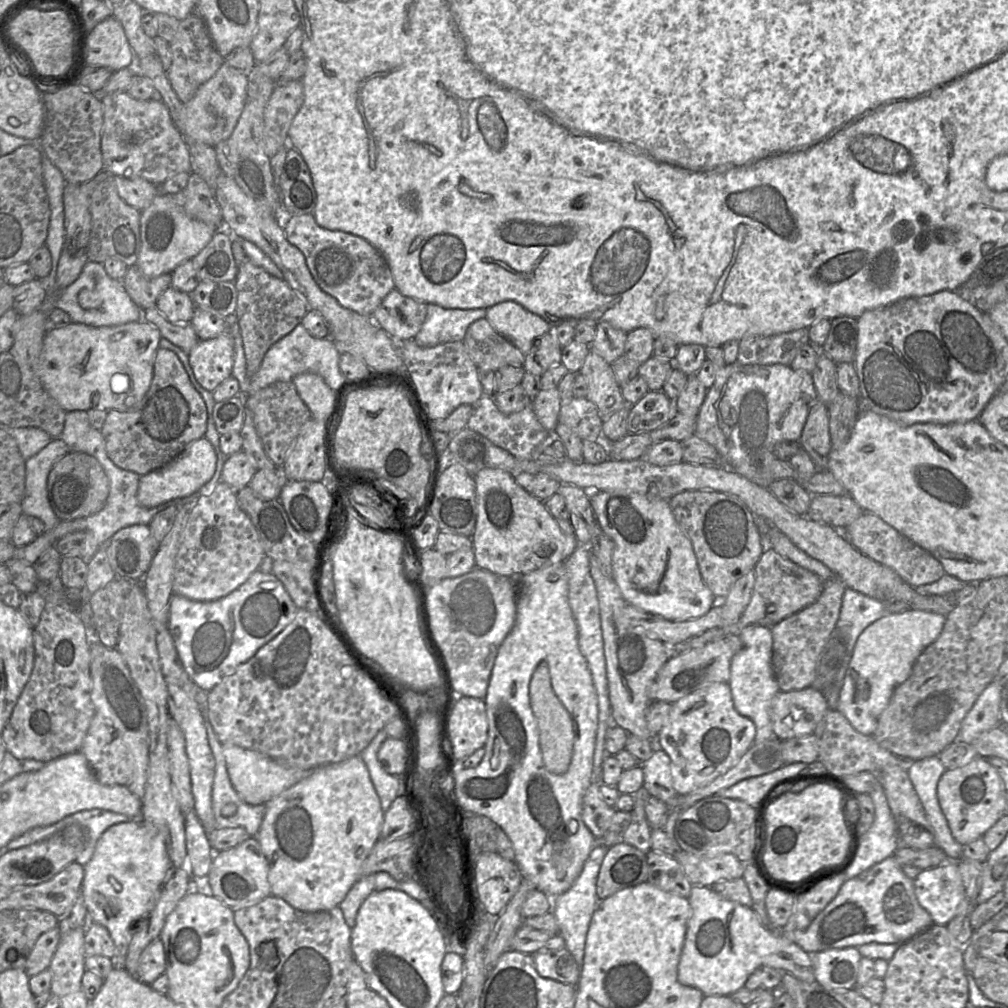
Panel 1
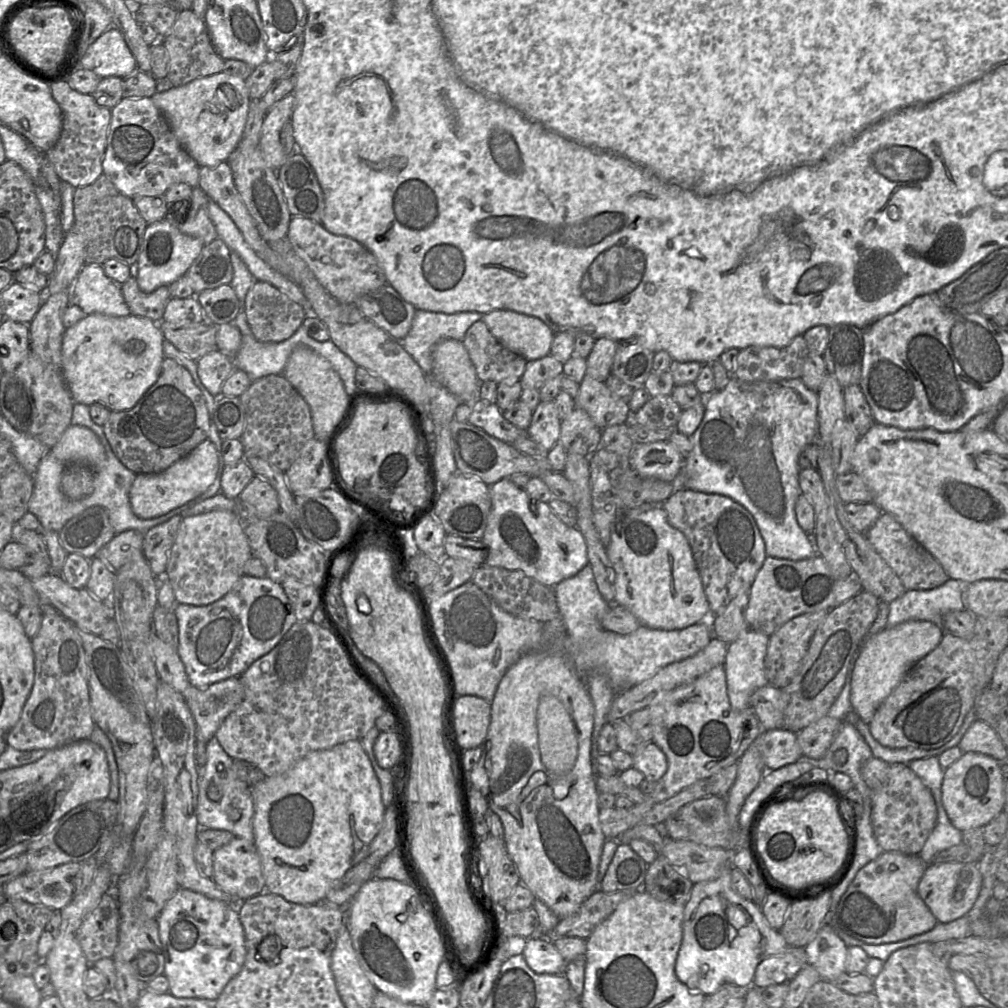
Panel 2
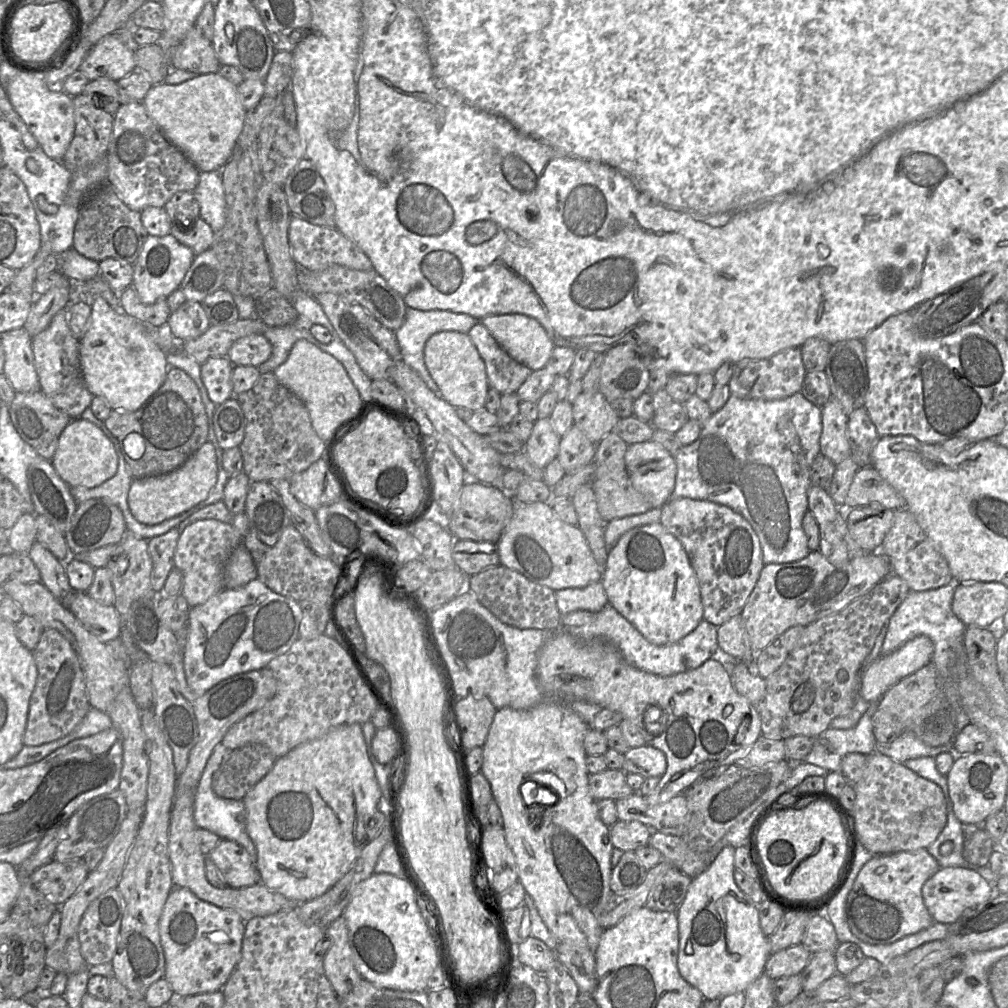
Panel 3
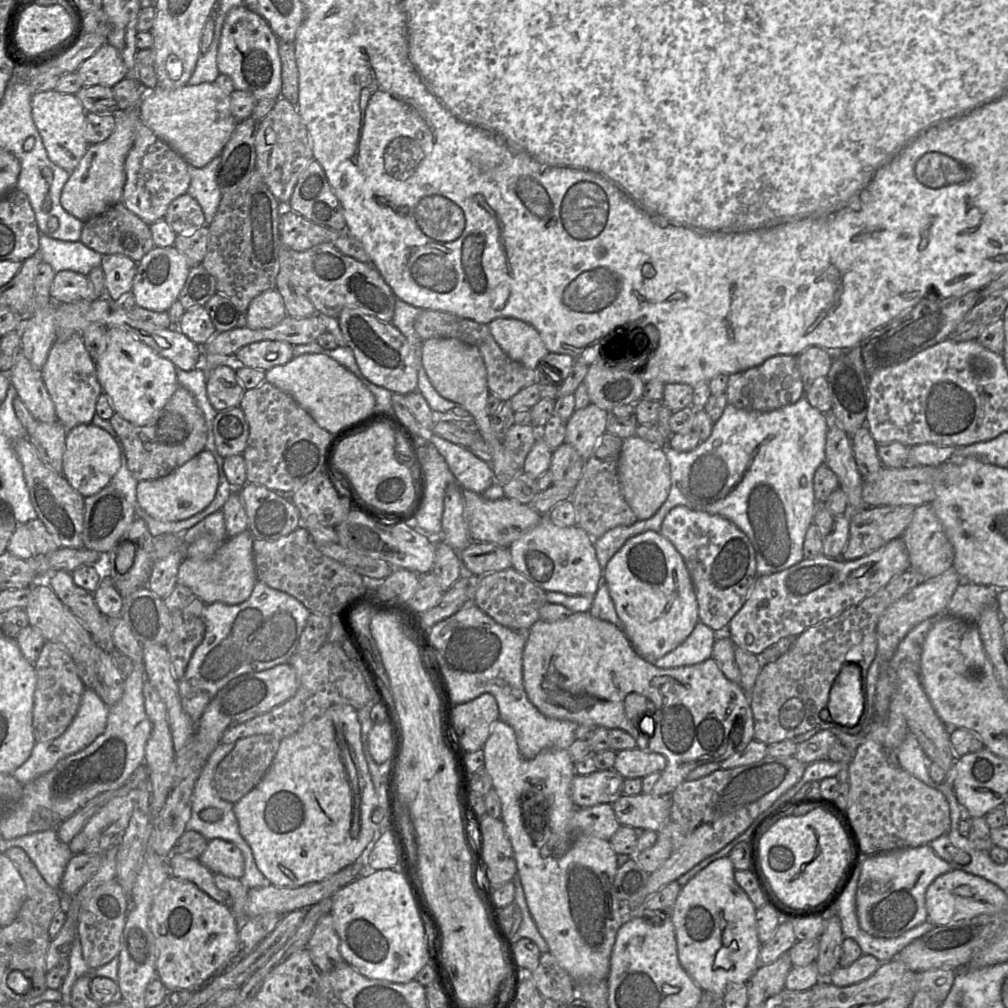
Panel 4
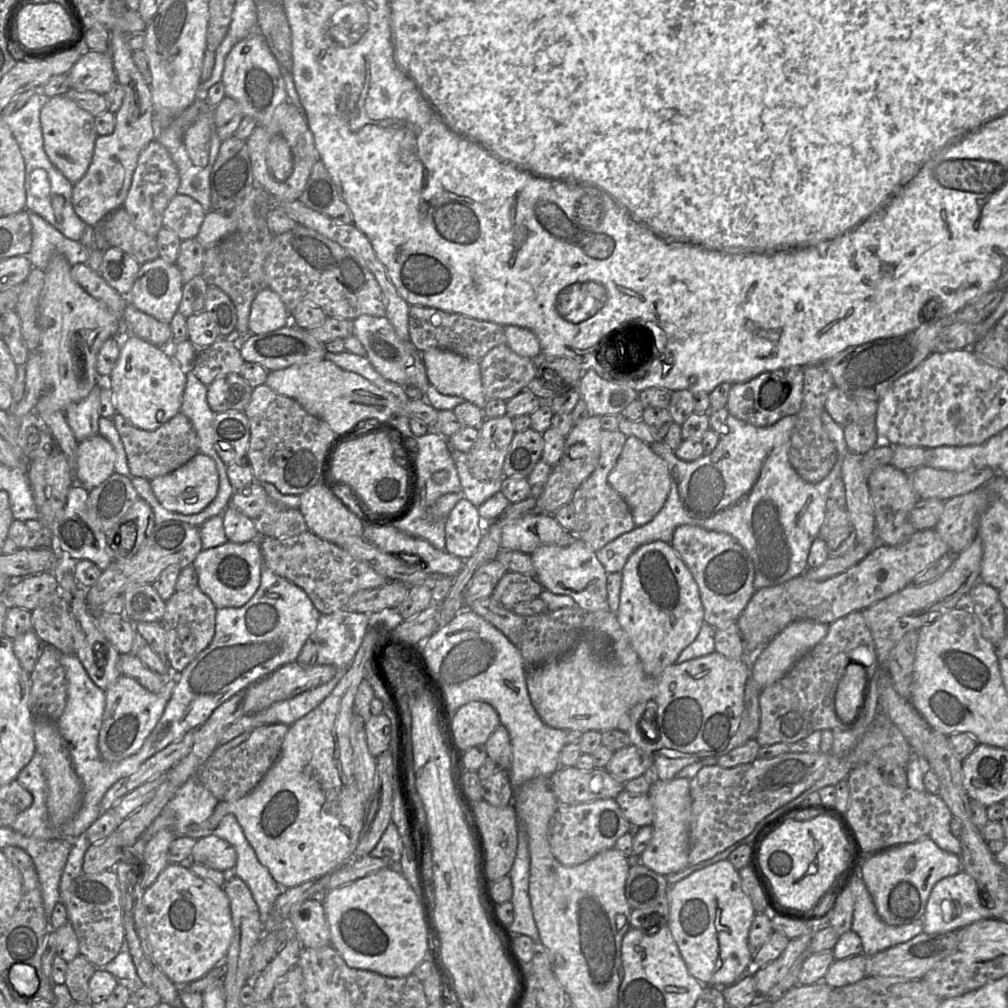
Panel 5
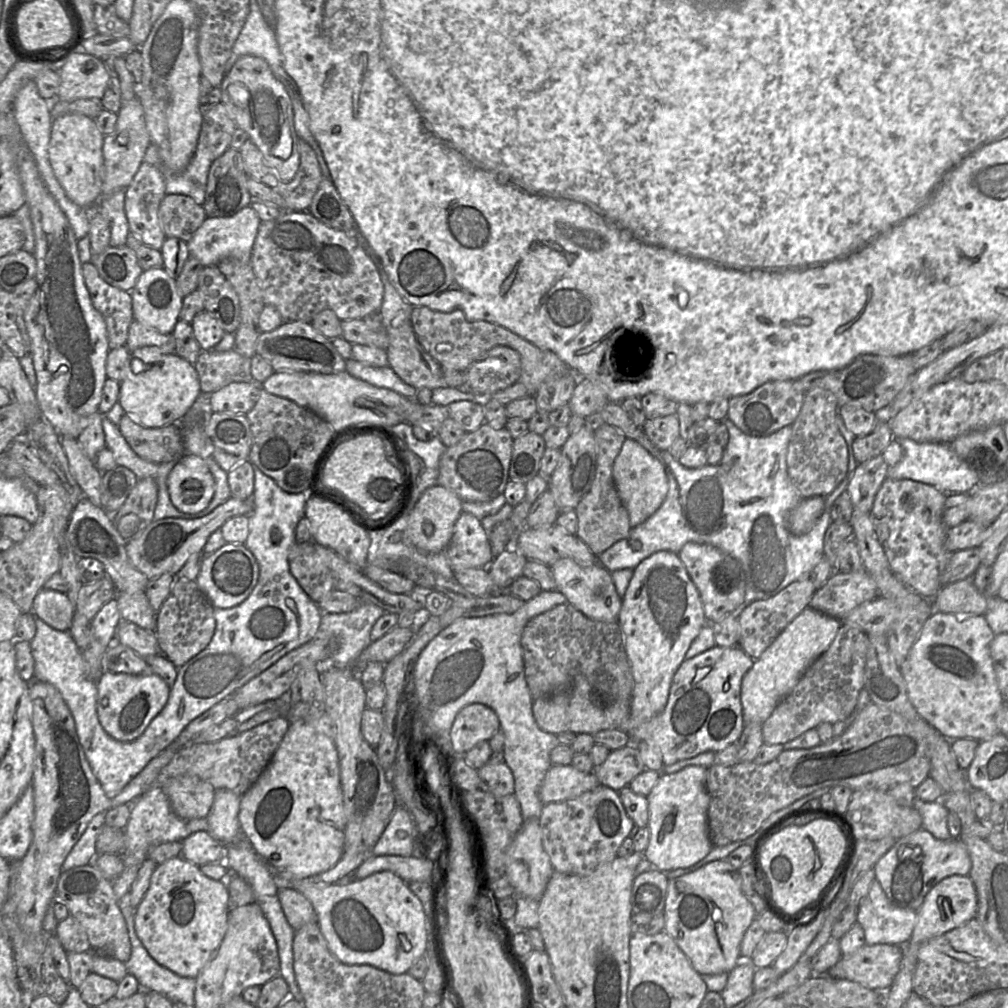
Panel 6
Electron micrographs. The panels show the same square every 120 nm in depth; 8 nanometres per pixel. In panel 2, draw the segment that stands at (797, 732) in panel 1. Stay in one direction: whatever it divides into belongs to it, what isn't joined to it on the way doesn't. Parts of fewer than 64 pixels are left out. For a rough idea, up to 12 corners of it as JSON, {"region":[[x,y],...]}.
{"region":[[769,683],[750,707],[763,730],[783,729],[786,691]]}

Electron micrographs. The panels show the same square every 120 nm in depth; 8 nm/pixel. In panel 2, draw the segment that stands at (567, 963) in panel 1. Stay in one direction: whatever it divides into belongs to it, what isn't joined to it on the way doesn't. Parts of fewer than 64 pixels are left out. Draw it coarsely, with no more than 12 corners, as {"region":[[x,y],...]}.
{"region":[[527,939],[523,956],[539,974],[564,974],[567,965],[553,941]]}

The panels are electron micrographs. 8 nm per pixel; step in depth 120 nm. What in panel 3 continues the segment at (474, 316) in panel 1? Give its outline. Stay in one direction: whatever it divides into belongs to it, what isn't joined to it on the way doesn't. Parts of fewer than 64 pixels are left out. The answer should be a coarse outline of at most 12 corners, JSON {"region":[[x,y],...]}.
{"region":[[407,307],[395,331],[400,358],[430,390],[424,348],[441,331],[467,333],[478,319],[447,310]]}

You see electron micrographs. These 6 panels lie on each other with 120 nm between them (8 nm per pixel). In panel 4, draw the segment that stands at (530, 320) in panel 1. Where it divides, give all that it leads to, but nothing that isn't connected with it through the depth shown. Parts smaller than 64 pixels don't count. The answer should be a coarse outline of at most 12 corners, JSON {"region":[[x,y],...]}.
{"region":[[488,323],[500,348],[536,369],[548,350],[529,323]]}

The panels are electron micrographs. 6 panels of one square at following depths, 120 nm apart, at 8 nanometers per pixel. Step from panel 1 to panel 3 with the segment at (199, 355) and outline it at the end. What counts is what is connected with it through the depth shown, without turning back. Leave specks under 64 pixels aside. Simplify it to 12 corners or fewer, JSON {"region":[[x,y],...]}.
{"region":[[226,356],[201,364],[201,380],[215,405],[234,396]]}

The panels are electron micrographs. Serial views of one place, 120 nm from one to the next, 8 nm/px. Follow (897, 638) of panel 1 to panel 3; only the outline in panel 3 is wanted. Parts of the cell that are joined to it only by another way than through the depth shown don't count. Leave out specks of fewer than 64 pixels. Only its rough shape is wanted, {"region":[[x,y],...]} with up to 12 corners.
{"region":[[918,635],[880,656],[859,676],[859,694],[879,702],[931,661]]}

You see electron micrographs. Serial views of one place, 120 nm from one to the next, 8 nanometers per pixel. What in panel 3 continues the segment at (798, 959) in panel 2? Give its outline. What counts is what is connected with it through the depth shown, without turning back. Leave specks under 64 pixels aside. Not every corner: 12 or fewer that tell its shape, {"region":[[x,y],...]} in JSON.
{"region":[[801,943],[770,954],[773,980],[801,974],[812,953]]}

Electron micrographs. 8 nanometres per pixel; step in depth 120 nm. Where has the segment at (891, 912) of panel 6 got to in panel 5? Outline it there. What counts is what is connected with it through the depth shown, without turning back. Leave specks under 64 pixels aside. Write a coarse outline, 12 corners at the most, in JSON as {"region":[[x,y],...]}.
{"region":[[860,873],[851,930],[865,956],[923,932],[922,920],[901,926],[879,917]]}

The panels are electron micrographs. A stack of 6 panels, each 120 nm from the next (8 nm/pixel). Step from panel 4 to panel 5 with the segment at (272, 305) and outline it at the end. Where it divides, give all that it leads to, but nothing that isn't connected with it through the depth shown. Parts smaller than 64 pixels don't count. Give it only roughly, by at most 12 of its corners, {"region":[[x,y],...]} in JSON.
{"region":[[271,288],[251,305],[250,334],[291,324],[291,312]]}

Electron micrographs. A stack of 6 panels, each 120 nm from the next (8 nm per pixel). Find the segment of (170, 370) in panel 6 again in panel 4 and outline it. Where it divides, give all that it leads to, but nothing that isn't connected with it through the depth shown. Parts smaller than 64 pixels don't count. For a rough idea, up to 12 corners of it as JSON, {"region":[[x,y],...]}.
{"region":[[108,328],[94,361],[114,412],[147,425],[179,386],[176,367]]}

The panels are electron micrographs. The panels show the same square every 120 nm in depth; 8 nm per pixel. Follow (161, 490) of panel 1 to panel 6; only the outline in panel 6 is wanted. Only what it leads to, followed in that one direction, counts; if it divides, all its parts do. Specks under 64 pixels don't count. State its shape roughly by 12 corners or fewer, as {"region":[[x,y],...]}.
{"region":[[185,454],[169,473],[176,509],[196,514],[215,480],[202,458]]}

